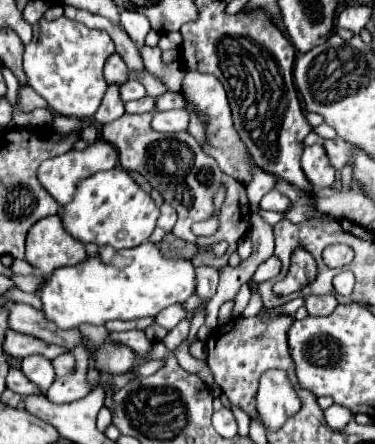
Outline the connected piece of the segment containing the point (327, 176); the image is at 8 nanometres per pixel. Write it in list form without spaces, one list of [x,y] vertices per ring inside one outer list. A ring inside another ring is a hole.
[[[317,141],[311,147],[305,147],[303,157],[301,157],[301,167],[303,167],[303,173],[309,179],[311,187],[315,187],[315,189],[333,187],[335,169],[333,169],[333,165],[327,159],[321,141]]]

